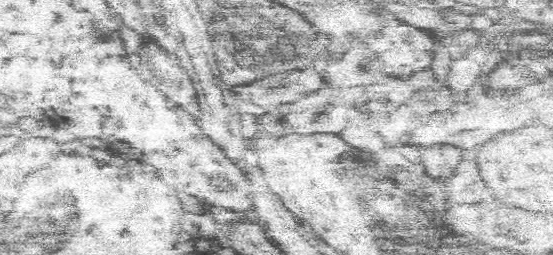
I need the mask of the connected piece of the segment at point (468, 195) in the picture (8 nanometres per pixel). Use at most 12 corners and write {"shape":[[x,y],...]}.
{"shape":[[475,157],[443,183],[450,206],[489,202]]}

